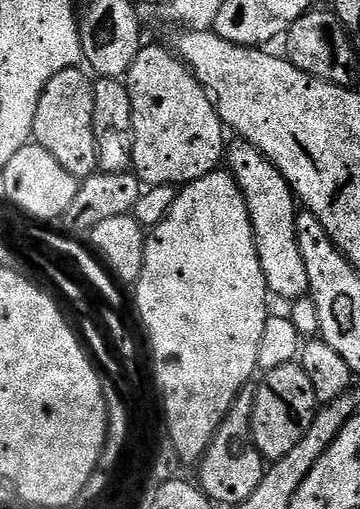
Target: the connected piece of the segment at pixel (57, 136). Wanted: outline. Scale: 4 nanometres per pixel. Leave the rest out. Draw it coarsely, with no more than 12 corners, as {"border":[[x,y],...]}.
{"border":[[82,66],[45,85],[34,142],[80,181],[99,170]]}

